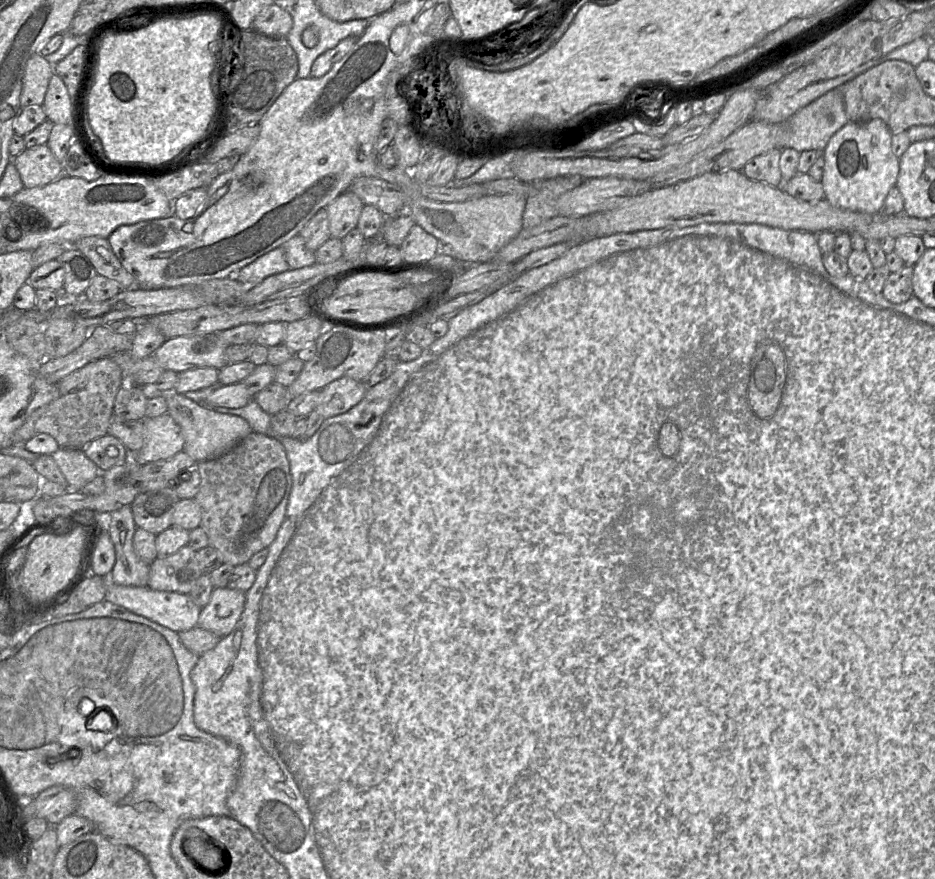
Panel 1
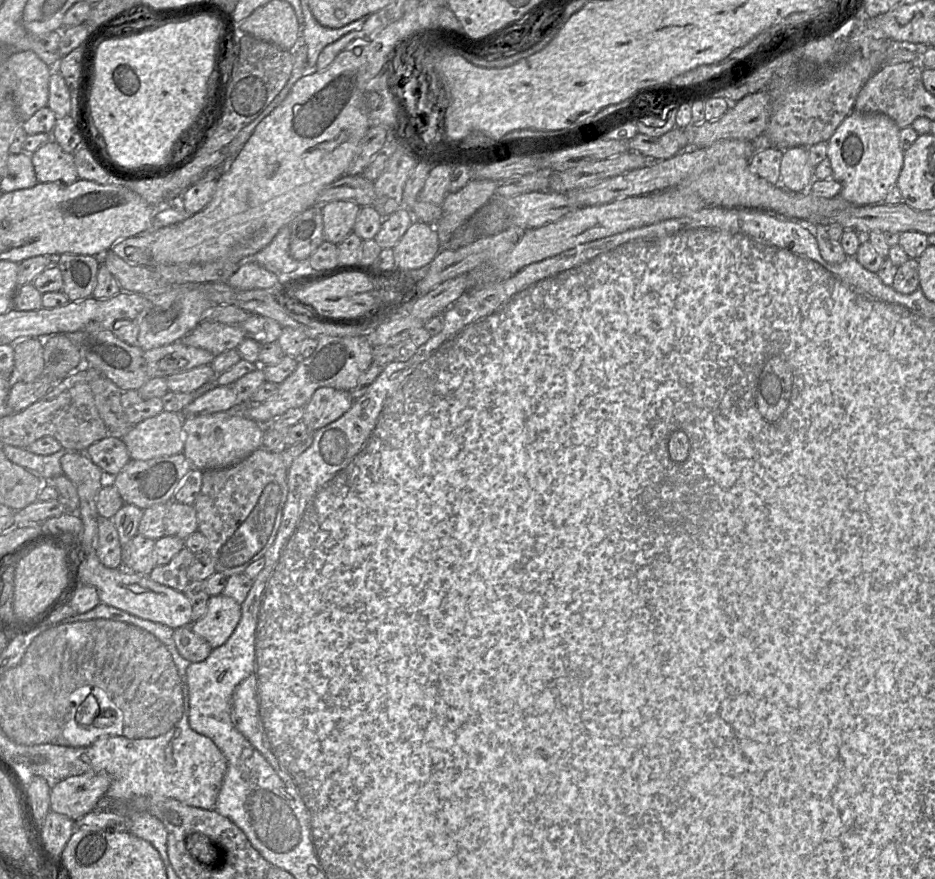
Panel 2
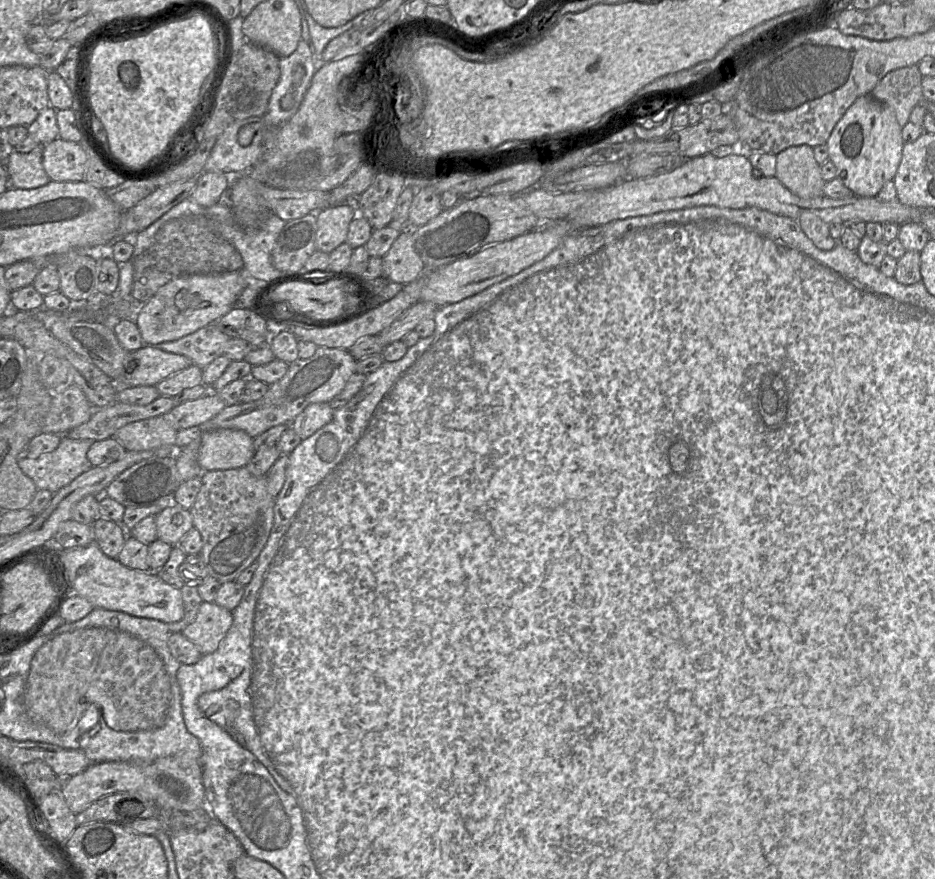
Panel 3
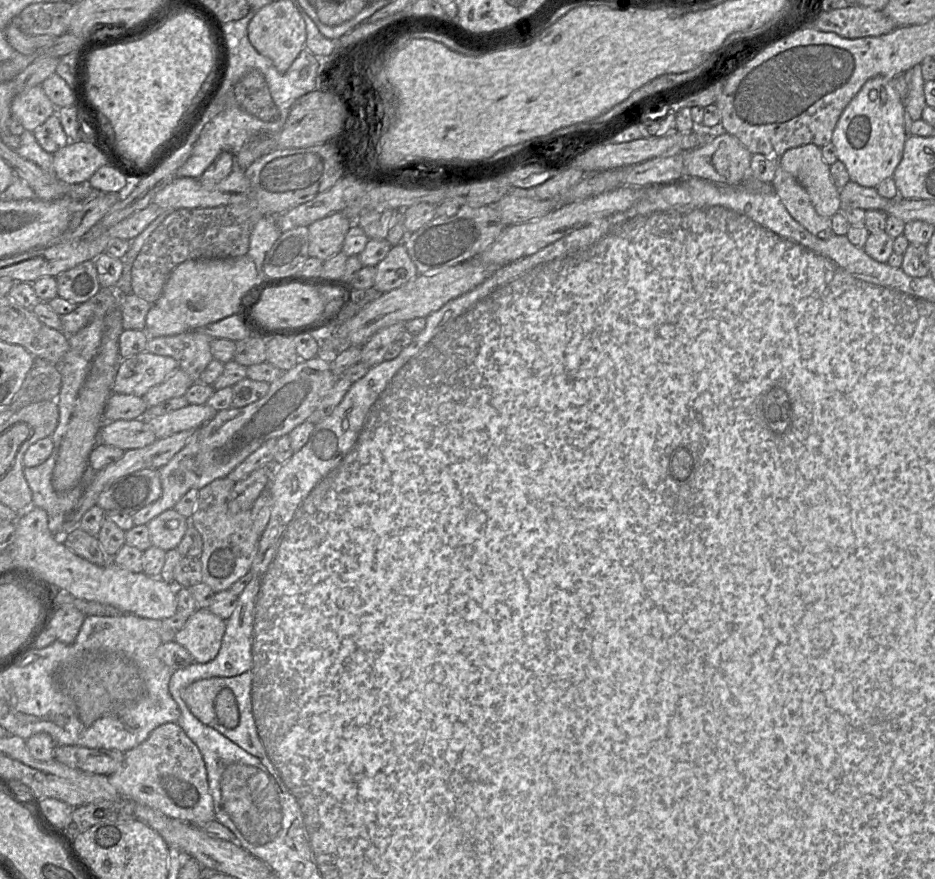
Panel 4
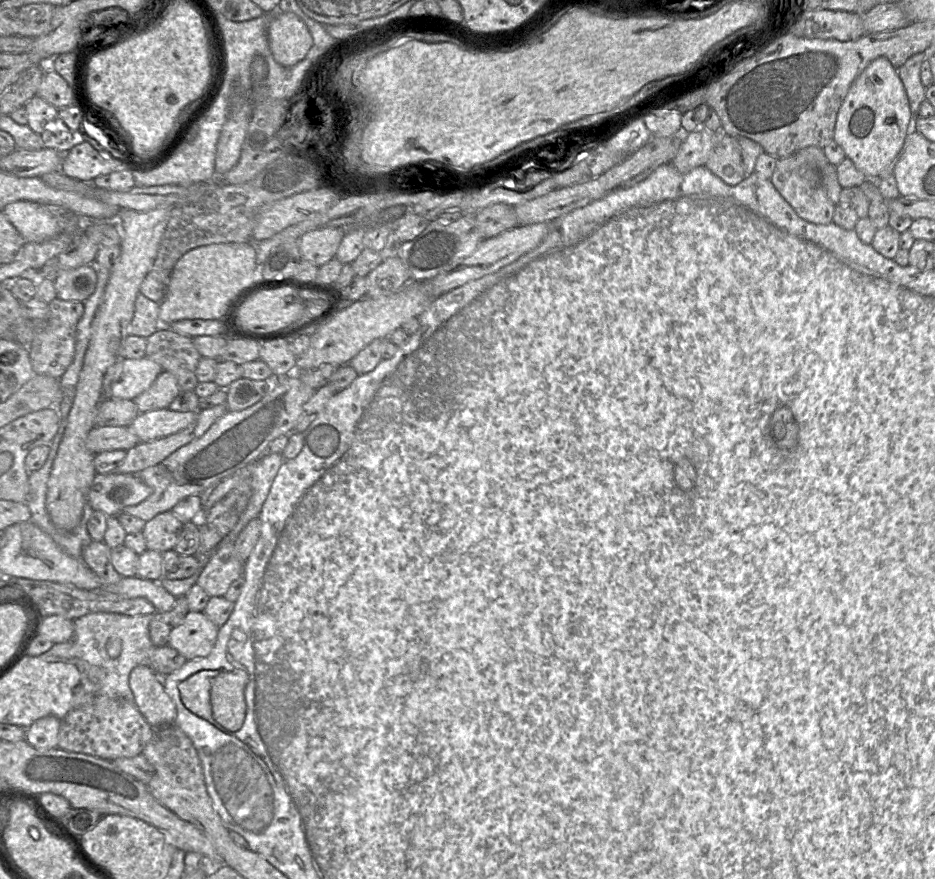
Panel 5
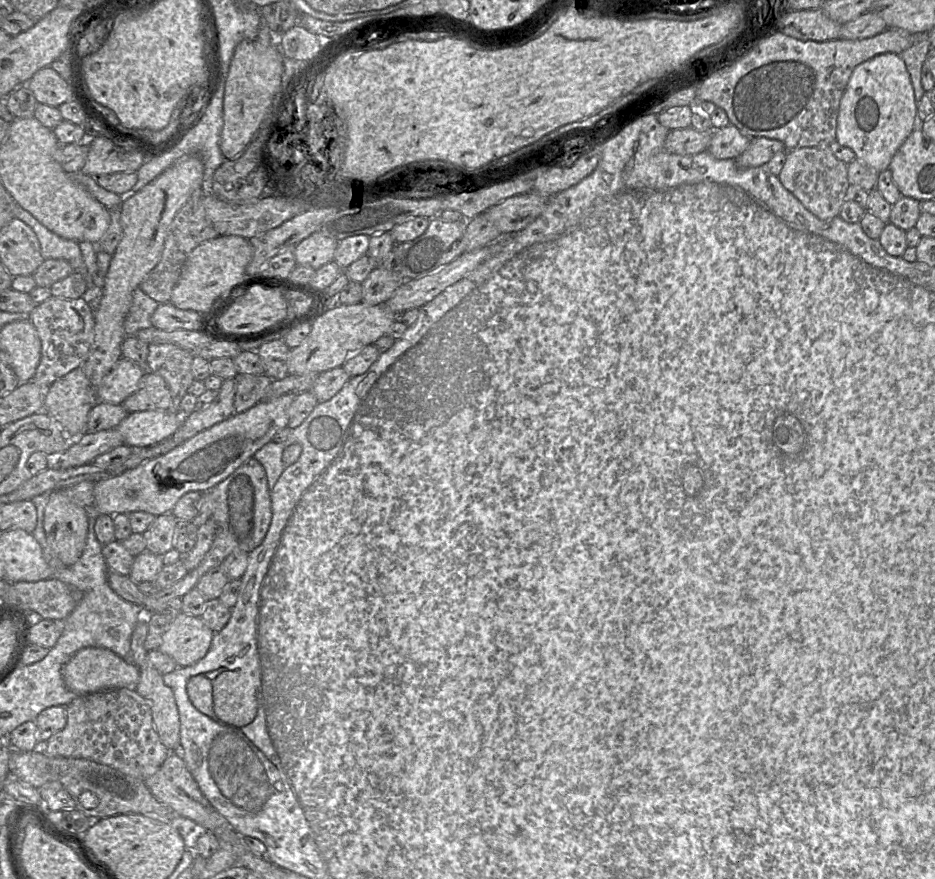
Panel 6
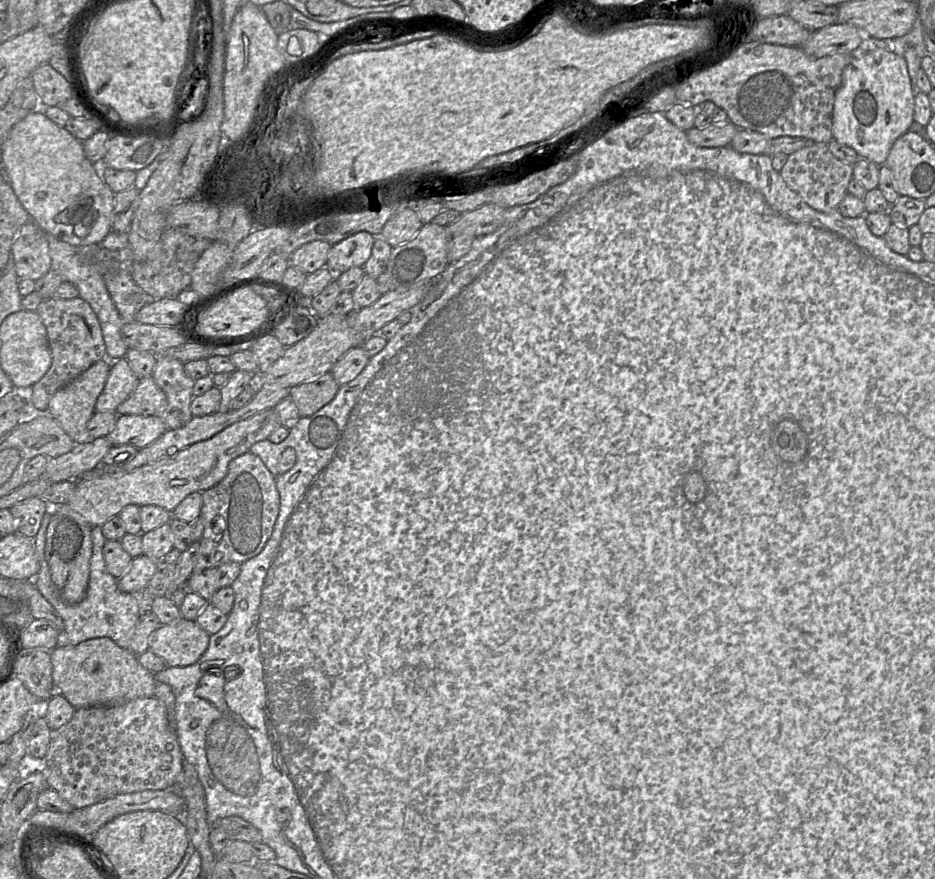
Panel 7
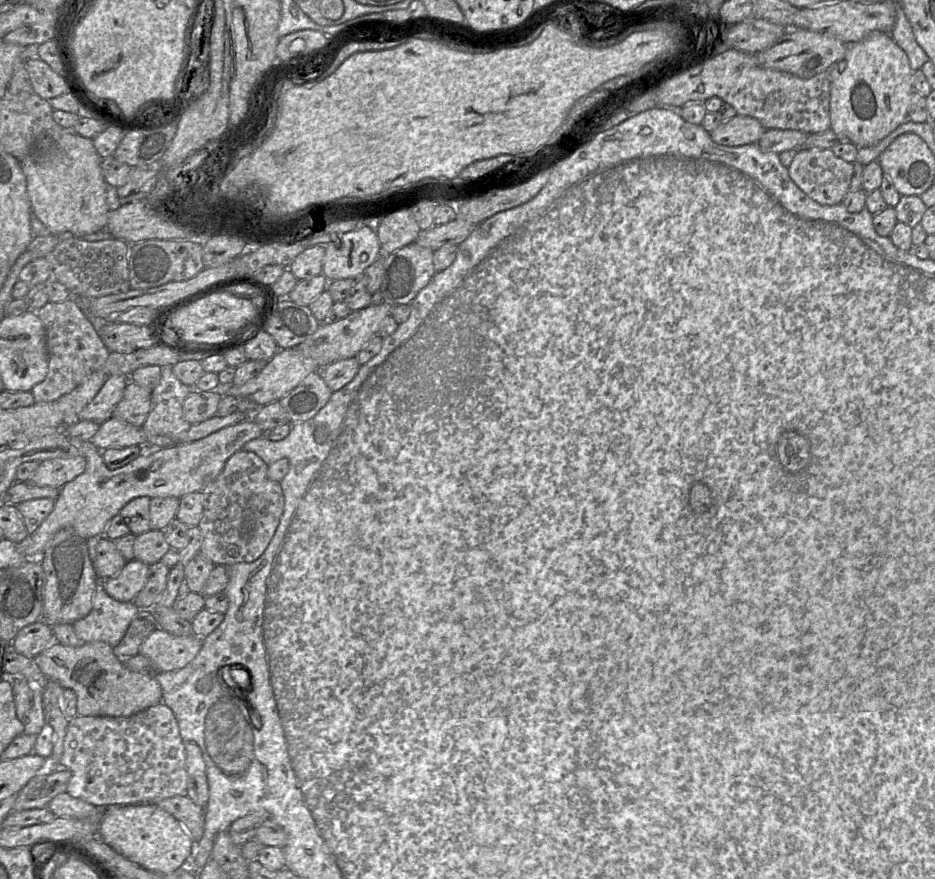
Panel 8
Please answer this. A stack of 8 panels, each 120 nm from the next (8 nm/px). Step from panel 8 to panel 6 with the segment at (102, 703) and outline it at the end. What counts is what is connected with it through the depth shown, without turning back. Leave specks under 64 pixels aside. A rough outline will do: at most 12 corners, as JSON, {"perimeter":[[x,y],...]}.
{"perimeter":[[86,647],[63,666],[77,696],[135,688],[139,669],[107,648]]}

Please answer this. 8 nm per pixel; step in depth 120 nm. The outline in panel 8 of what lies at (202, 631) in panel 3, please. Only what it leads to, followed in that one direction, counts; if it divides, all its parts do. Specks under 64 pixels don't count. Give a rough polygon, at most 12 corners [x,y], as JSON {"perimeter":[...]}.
{"perimeter":[[156,628],[139,654],[154,673],[188,665],[202,642]]}

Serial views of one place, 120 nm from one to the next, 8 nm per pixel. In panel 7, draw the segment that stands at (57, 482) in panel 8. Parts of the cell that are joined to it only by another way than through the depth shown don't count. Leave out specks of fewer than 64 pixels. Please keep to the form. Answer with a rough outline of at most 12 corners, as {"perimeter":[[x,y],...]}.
{"perimeter":[[107,437],[49,458],[44,477],[78,481],[112,447]]}

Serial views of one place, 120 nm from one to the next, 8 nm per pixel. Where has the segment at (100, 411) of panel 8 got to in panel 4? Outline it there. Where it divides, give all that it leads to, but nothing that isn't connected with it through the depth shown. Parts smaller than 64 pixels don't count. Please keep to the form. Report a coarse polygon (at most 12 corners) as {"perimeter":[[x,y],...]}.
{"perimeter":[[143,351],[121,359],[113,393],[143,397],[178,368]]}

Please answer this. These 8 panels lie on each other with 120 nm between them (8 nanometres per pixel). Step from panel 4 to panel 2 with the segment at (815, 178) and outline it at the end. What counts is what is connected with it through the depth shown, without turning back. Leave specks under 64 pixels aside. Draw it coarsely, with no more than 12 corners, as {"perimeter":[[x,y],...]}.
{"perimeter":[[808,148],[784,150],[781,188],[808,192],[814,170]]}

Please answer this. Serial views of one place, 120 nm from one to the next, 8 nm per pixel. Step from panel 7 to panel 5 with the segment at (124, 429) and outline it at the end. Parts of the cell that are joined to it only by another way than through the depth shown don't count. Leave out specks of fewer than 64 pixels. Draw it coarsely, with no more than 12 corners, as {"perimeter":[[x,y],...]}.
{"perimeter":[[197,411],[139,413],[129,429],[149,442],[192,424]]}

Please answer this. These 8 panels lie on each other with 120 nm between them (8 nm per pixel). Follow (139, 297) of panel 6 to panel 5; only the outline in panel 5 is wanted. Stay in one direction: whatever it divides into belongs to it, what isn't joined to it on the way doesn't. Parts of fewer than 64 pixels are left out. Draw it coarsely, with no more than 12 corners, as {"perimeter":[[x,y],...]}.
{"perimeter":[[139,293],[128,335],[148,338],[160,326],[160,303]]}

